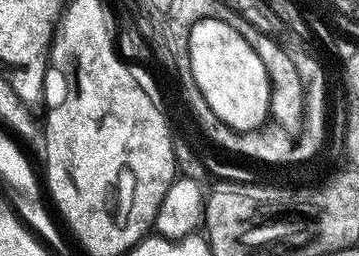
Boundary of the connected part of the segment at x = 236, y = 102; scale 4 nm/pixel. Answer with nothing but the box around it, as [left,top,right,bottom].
[190,19,270,133]

